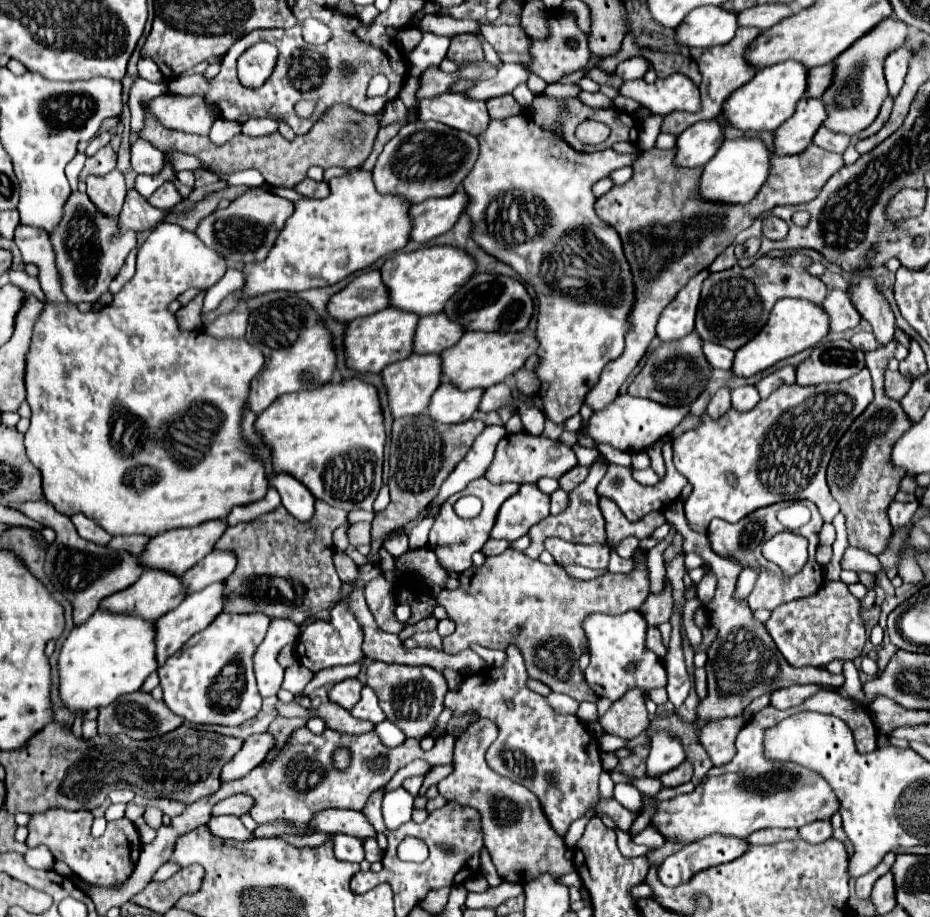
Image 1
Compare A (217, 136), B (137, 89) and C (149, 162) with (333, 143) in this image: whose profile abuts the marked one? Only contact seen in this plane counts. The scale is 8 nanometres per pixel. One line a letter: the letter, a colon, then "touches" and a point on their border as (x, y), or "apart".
A: touches (224, 142)
B: touches (144, 119)
C: touches (151, 144)

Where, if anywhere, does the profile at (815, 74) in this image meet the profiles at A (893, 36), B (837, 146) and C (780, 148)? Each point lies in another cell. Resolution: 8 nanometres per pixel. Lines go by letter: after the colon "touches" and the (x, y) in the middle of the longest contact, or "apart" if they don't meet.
A: touches (830, 80)
B: apart
C: touches (812, 97)

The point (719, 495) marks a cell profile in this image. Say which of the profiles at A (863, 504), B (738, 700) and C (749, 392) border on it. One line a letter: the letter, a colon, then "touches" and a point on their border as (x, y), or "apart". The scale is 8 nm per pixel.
A: touches (841, 437)
B: touches (688, 524)
C: touches (746, 410)

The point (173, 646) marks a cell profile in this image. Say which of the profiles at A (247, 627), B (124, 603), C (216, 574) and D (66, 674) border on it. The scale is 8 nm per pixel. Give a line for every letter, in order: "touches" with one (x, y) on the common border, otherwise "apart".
A: touches (189, 639)
B: touches (171, 610)
C: touches (205, 587)
D: touches (154, 644)

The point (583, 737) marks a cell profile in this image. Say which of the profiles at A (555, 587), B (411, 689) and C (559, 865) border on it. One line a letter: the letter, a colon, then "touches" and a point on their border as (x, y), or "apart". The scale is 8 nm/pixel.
A: touches (521, 656)
B: touches (444, 698)
C: touches (515, 780)

